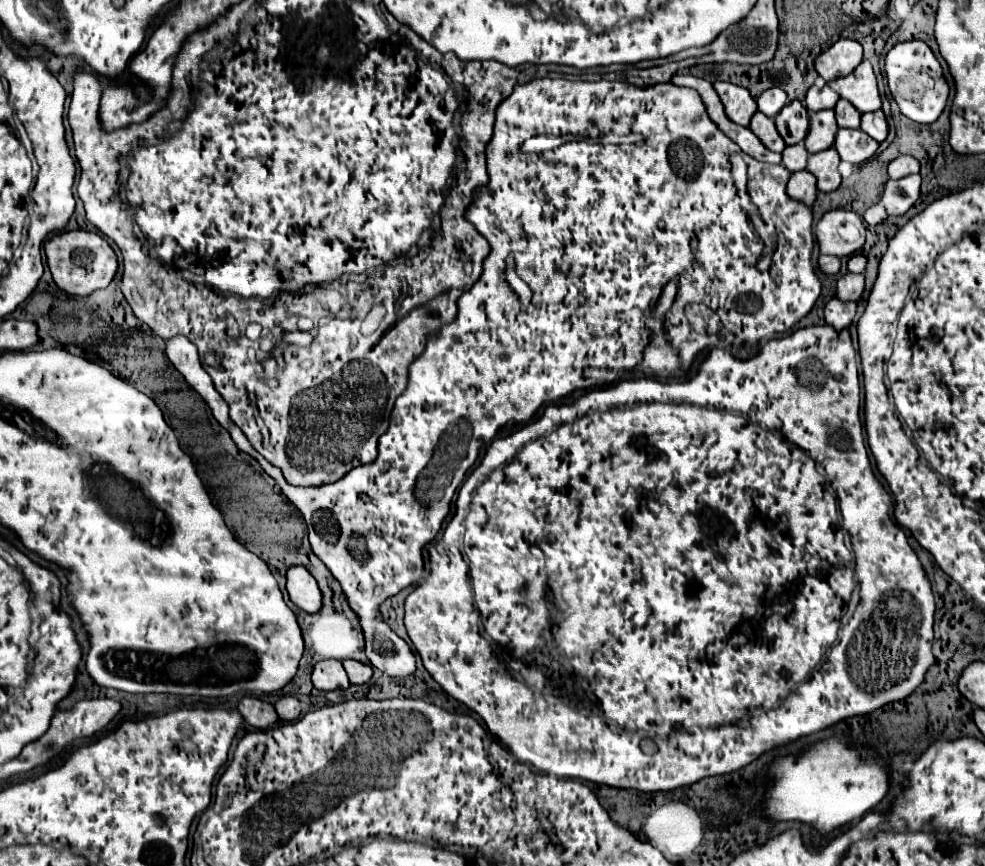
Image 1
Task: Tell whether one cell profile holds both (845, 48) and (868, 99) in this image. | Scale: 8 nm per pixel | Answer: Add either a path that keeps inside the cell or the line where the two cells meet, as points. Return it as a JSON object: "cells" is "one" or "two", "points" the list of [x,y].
{"cells":"two","points":[[825,83],[833,81],[838,77],[849,75],[863,60]]}

